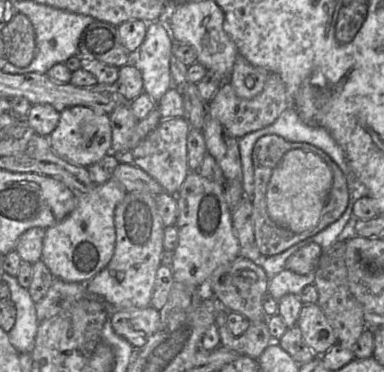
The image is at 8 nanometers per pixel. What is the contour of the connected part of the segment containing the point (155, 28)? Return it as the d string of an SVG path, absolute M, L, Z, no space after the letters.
M166 20L154 21L148 23L147 32L145 38L138 48L138 50L133 53L133 65L140 71L142 75L143 81L143 92L148 94L154 102L158 102L162 96L166 93L166 91L170 88L170 58L172 55L172 47L176 43L172 39L171 32L169 31L169 23L168 27L166 26Z

